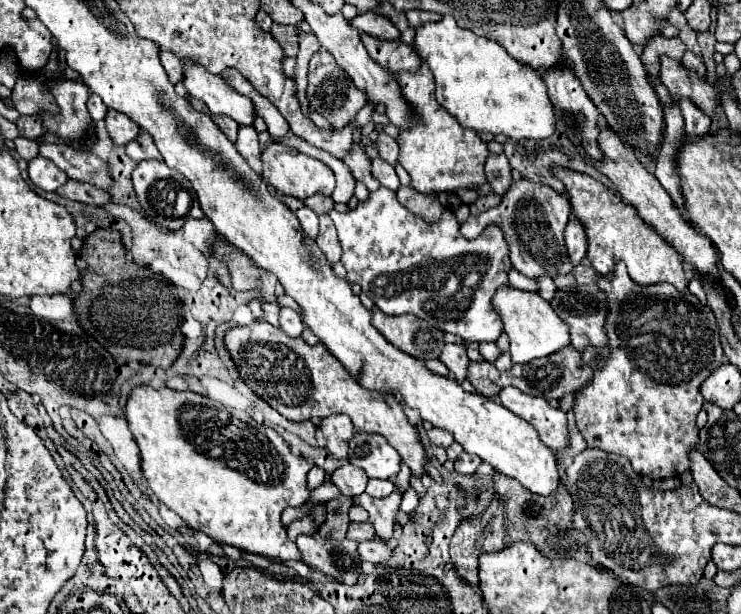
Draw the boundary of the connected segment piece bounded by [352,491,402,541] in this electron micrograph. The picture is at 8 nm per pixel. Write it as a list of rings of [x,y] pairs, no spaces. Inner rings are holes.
[[[394,491],[388,499],[372,499],[368,493],[362,493],[362,495],[354,497],[352,501],[370,513],[370,517],[374,519],[376,535],[382,541],[388,541],[394,533],[394,515],[400,507],[402,495],[398,491]]]

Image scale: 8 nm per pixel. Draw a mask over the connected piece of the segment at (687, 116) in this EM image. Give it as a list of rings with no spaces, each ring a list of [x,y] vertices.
[[[688,97],[680,99],[680,111],[684,117],[684,129],[690,137],[700,137],[710,129],[710,117],[706,117],[706,113],[702,113],[702,109],[698,109]]]

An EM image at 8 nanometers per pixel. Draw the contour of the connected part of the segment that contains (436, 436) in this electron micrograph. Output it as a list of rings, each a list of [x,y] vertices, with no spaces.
[[[436,427],[428,431],[428,437],[430,437],[430,441],[432,441],[434,445],[438,445],[438,447],[450,447],[450,445],[454,443],[454,435],[450,435],[448,431],[436,429]]]

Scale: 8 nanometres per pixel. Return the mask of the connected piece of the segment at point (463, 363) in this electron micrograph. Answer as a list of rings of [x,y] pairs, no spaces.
[[[444,345],[444,351],[440,355],[440,361],[450,369],[450,373],[456,377],[458,383],[466,379],[466,371],[470,365],[470,359],[466,355],[466,347],[462,345]]]

